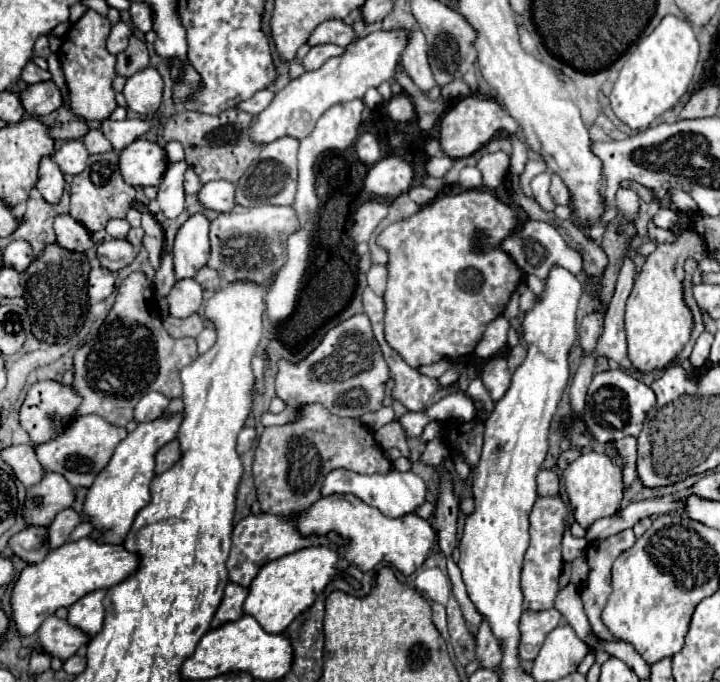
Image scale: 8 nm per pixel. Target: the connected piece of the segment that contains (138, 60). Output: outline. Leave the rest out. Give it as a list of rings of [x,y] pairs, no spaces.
[[[131,36],[127,50],[117,54],[117,74],[133,76],[135,72],[141,72],[143,68],[149,68],[147,46],[141,38]]]

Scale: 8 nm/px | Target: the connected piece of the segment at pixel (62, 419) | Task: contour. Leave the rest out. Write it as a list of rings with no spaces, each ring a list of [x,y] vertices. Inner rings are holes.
[[[55,380],[37,382],[27,392],[27,398],[19,410],[21,428],[29,434],[33,444],[45,444],[47,440],[53,440],[53,436],[57,436],[63,428],[67,428],[67,424],[71,424],[81,400],[83,398],[75,392],[73,386],[67,386],[67,384],[61,384]]]

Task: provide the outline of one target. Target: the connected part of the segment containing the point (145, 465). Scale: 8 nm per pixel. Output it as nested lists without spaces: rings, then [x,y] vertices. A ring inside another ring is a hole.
[[[183,412],[161,414],[159,418],[155,418],[151,422],[137,424],[137,428],[133,432],[129,432],[129,436],[125,440],[119,442],[111,462],[105,466],[103,472],[99,472],[99,476],[95,478],[95,482],[89,488],[87,498],[85,498],[85,514],[89,516],[89,520],[95,526],[93,536],[97,540],[111,542],[111,544],[121,544],[125,540],[135,516],[151,500],[149,486],[155,476],[155,472],[153,472],[155,454],[159,452],[159,448],[163,448],[163,444],[169,444],[171,440],[177,438],[181,422],[183,422]]]

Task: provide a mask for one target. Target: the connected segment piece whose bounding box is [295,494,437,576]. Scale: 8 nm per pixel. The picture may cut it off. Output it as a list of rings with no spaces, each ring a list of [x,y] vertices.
[[[333,494],[327,498],[319,498],[305,514],[295,516],[301,534],[325,534],[335,530],[337,534],[349,538],[349,546],[337,548],[345,554],[347,562],[355,562],[361,570],[371,570],[379,562],[393,564],[401,574],[415,574],[431,554],[435,546],[435,530],[431,524],[417,514],[407,514],[401,518],[389,518],[381,514],[377,508],[363,504],[357,496],[351,494]]]

